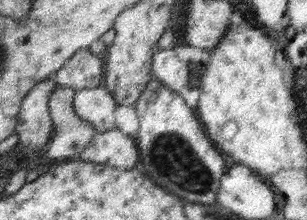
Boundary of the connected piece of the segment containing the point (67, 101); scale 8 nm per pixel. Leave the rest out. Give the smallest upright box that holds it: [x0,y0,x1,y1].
[44,86,99,162]

